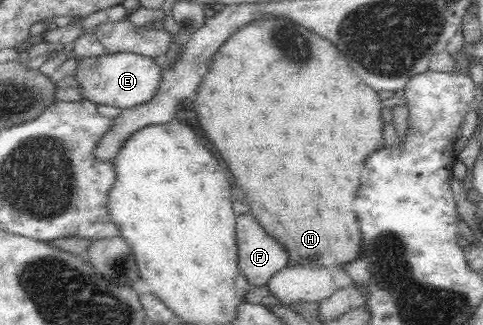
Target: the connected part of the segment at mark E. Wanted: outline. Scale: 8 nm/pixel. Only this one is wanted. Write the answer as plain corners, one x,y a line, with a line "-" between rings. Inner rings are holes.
118,52
78,60
74,78
82,98
95,104
110,104
125,109
150,100
160,86
161,64
148,56

